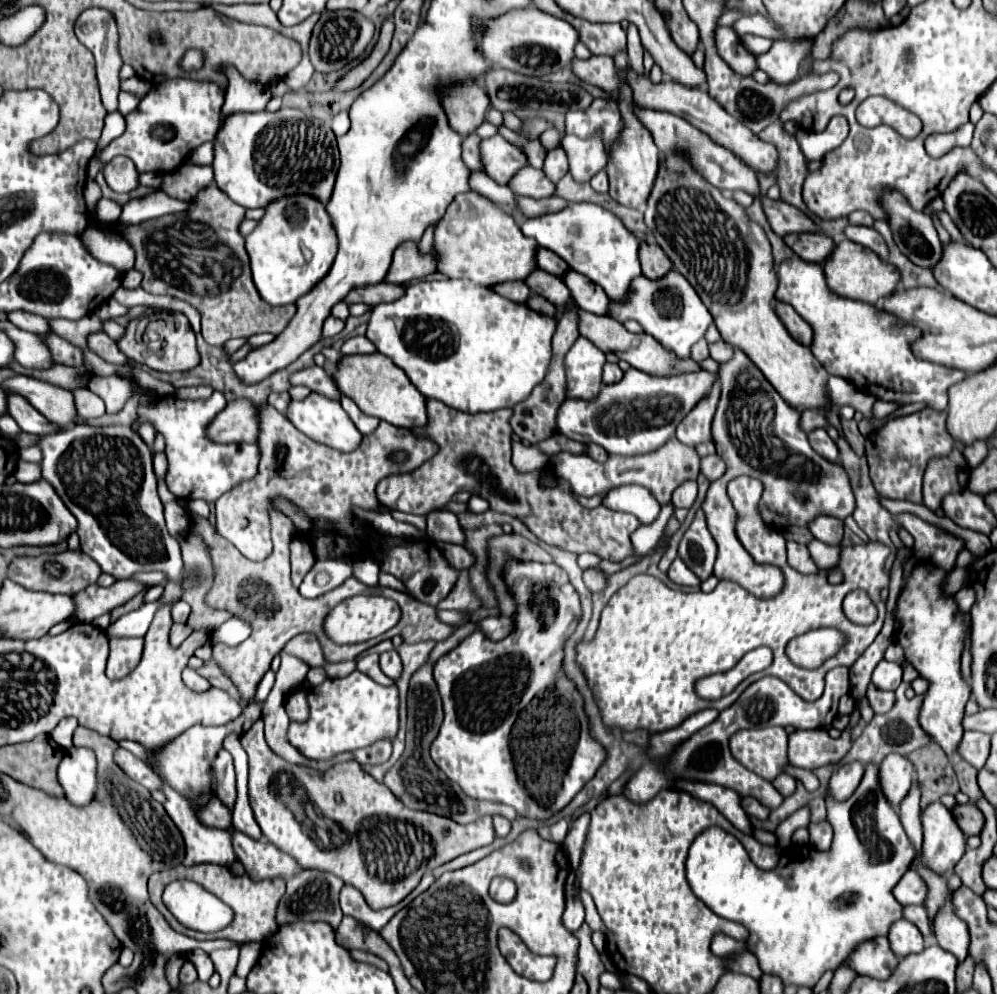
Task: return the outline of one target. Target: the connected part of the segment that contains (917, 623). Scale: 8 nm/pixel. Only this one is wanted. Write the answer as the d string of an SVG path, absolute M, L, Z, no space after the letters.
M932 563L914 567L898 601L898 617L902 619L902 629L896 635L896 641L904 647L906 661L914 665L920 677L930 683L920 707L920 727L946 751L946 755L954 755L964 733L962 719L966 701L970 697L970 685L962 679L960 673L960 655L964 649L964 635L970 619L960 615L952 597L942 597L940 581L944 577L946 571Z

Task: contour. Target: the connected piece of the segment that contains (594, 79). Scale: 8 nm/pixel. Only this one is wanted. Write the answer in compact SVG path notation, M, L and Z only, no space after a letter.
M598 55L598 57L590 57L590 59L586 59L586 61L574 59L574 61L572 61L572 69L574 69L574 73L576 73L582 81L592 83L592 85L598 85L598 87L610 91L610 93L612 93L612 99L616 99L618 79L616 79L616 73L614 73L612 57Z

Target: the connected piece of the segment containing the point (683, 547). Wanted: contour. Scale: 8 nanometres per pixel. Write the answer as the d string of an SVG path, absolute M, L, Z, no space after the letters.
M702 509L696 511L694 521L686 529L680 541L678 555L702 581L712 575L716 561L716 543L706 527L706 517Z

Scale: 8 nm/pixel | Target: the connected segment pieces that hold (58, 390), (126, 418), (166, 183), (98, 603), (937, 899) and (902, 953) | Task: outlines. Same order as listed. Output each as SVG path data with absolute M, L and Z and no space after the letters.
M12 375L4 379L2 389L6 389L6 393L18 393L24 399L28 399L28 403L52 423L66 427L76 417L74 397L68 389L26 375Z
M134 395L134 397L124 405L124 409L118 411L118 413L111 415L105 414L96 419L83 419L82 417L77 416L77 420L79 422L85 422L88 425L99 427L107 425L130 425L130 423L136 419L136 407L140 405L140 401L150 403L150 401L154 401L154 399L148 399L148 397L144 397L144 395Z
M184 163L176 173L164 175L162 191L168 193L170 197L176 197L176 199L182 199L182 201L190 201L190 199L196 197L196 193L200 193L212 181L214 181L212 167Z
M124 579L116 581L110 587L90 585L88 589L74 595L76 601L76 615L72 617L74 623L92 623L96 617L110 613L112 609L128 603L136 593L150 589L150 585L144 585L136 579Z
M914 859L912 869L914 869L914 871L918 871L918 873L920 873L920 877L928 883L926 911L928 911L930 921L932 921L932 917L936 915L936 911L938 911L938 909L940 909L940 905L944 903L944 897L946 897L946 881L944 881L944 877L938 877L938 875L930 873L928 869L924 869L924 867L916 865L916 863L918 863L918 859Z
M898 919L888 933L890 947L898 957L906 957L912 953L920 953L924 949L924 939L914 923L908 919Z

